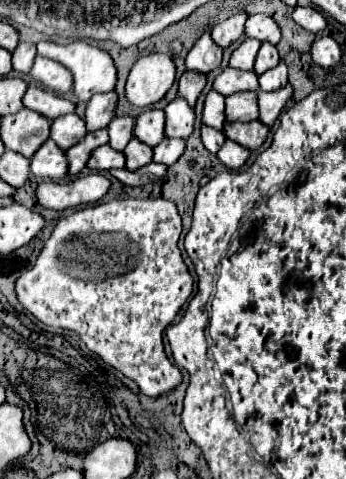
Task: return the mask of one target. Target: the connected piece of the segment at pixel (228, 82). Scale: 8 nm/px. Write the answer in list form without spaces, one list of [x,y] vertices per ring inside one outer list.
[[[227,67],[227,69],[223,69],[221,75],[217,75],[213,89],[225,97],[233,95],[233,93],[241,93],[241,91],[257,91],[259,89],[257,73]]]

